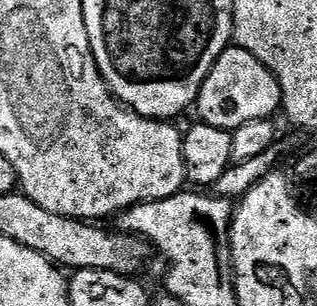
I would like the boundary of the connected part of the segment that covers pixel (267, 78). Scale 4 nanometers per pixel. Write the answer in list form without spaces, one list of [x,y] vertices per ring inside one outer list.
[[[229,47],[214,63],[210,75],[196,97],[195,112],[200,112],[199,120],[210,127],[233,131],[242,128],[252,120],[271,118],[275,109],[281,108],[280,88],[276,77],[250,51]]]

